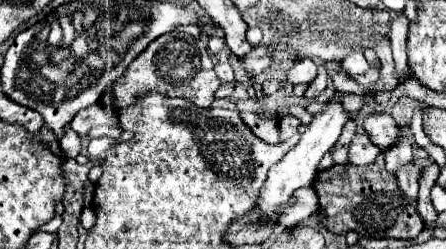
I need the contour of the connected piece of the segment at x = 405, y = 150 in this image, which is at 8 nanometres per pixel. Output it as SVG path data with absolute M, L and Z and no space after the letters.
M407 127L401 129L401 143L397 143L397 147L391 147L391 151L385 151L385 163L387 163L387 171L391 175L397 175L397 171L403 165L413 163L413 147L409 141L409 129Z

